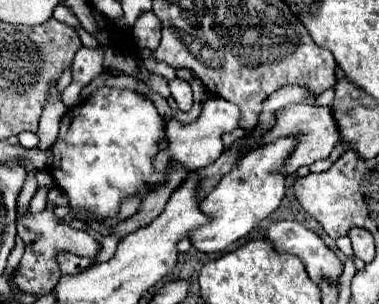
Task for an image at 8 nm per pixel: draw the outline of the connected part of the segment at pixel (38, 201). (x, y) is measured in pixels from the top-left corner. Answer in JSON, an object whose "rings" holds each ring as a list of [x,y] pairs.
{"rings":[[[47,185],[47,187],[39,187],[37,189],[37,193],[33,195],[33,199],[31,199],[31,209],[33,209],[33,213],[37,213],[37,211],[41,211],[41,209],[45,209],[45,205],[47,205],[47,193],[53,189],[53,185]]]}

